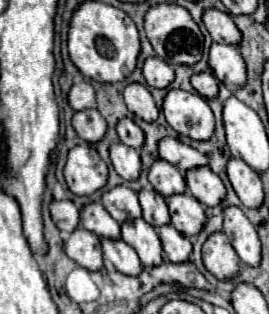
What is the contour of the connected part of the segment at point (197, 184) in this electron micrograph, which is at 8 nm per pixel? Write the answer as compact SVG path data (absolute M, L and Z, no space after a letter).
M197 167L185 173L187 187L195 199L207 207L217 207L225 197L225 185L209 167Z

